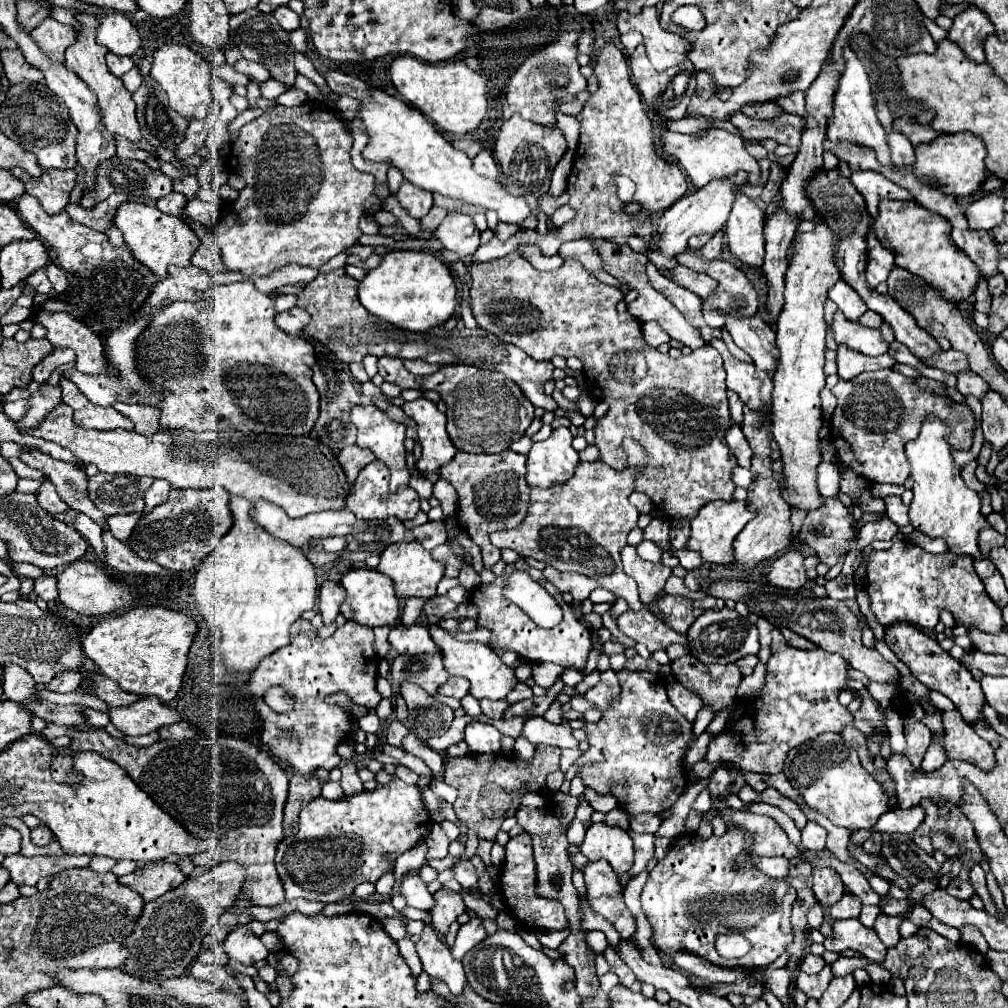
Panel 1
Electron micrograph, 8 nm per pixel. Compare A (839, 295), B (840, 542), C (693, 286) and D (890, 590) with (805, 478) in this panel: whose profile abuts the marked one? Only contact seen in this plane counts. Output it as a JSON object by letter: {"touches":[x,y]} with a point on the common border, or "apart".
{"A":{"touches":[831,287]},"B":{"touches":[817,507]},"C":"apart","D":"apart"}

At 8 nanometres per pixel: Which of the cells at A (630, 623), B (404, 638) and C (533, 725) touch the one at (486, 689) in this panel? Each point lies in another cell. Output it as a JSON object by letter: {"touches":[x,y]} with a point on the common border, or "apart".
{"A":"apart","B":{"touches":[434,640]},"C":"apart"}

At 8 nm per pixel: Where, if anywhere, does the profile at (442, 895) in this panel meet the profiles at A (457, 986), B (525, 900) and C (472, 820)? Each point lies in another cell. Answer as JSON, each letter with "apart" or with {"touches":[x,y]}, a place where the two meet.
{"A":{"touches":[433,928]},"B":"apart","C":"apart"}

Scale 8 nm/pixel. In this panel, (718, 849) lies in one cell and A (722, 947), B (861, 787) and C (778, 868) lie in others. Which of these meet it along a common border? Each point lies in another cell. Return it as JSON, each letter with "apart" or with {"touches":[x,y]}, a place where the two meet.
{"A":{"touches":[732,957]},"B":"apart","C":{"touches":[763,871]}}

